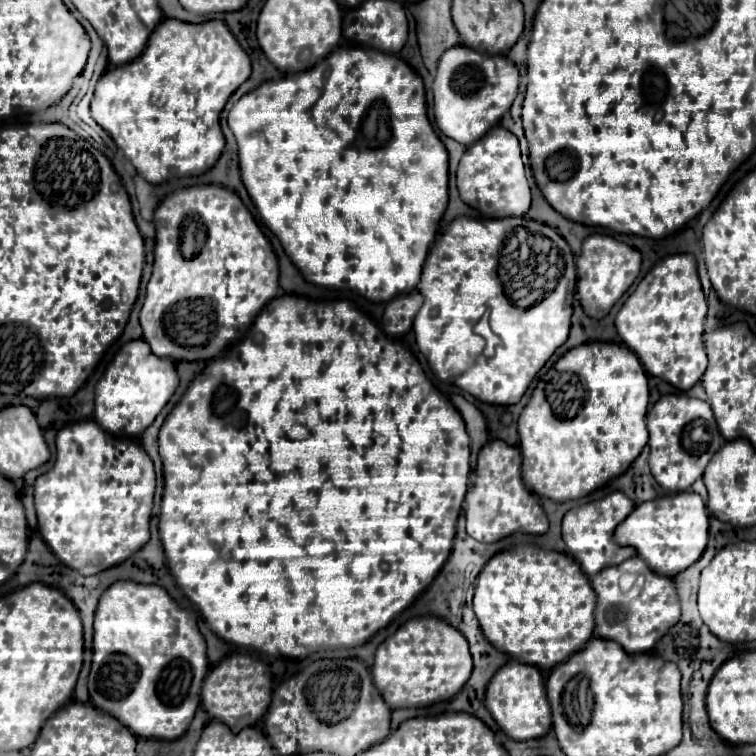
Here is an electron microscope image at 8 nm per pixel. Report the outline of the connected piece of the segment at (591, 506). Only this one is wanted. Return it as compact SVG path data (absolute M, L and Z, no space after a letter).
M613 492L613 494L609 494L601 500L583 504L579 508L571 508L563 516L563 540L565 540L567 548L571 550L569 554L581 564L581 568L587 576L593 576L593 574L601 572L607 566L621 564L623 560L629 560L637 554L635 548L619 546L613 540L613 530L617 528L619 522L623 522L631 514L633 508L635 508L633 500L629 500L623 492Z

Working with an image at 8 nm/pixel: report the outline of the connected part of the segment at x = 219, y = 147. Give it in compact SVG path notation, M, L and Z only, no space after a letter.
M165 18L149 36L147 48L139 58L107 70L99 78L91 100L91 116L115 140L115 144L149 184L165 182L171 168L177 168L181 174L201 174L213 168L225 148L225 138L219 128L219 114L229 96L249 78L249 74L249 56L243 52L225 22L209 20L203 24L187 24Z

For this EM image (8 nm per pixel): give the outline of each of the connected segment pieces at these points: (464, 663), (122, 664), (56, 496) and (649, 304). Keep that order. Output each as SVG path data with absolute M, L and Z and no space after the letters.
M437 616L409 620L393 636L379 644L373 664L373 680L391 710L429 706L451 700L469 680L473 660L465 636Z
M119 580L103 592L93 627L91 704L115 716L135 736L159 740L183 736L195 716L201 684L209 672L205 640L196 619L179 608L165 588Z
M93 420L69 424L57 432L57 460L53 468L35 480L35 508L39 534L55 556L83 576L99 574L111 566L125 562L149 542L149 520L155 492L153 462L137 442L115 438L103 432Z
M676 254L661 260L637 284L635 292L621 306L615 328L621 340L635 352L651 376L659 376L679 390L693 388L705 368L703 324L707 316L707 302L697 276L695 258Z

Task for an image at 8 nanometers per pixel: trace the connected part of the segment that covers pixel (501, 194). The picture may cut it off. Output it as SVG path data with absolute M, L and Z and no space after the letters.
M503 126L491 128L481 140L463 154L457 170L457 188L461 200L489 218L523 216L531 206L531 192L525 178L519 140Z

